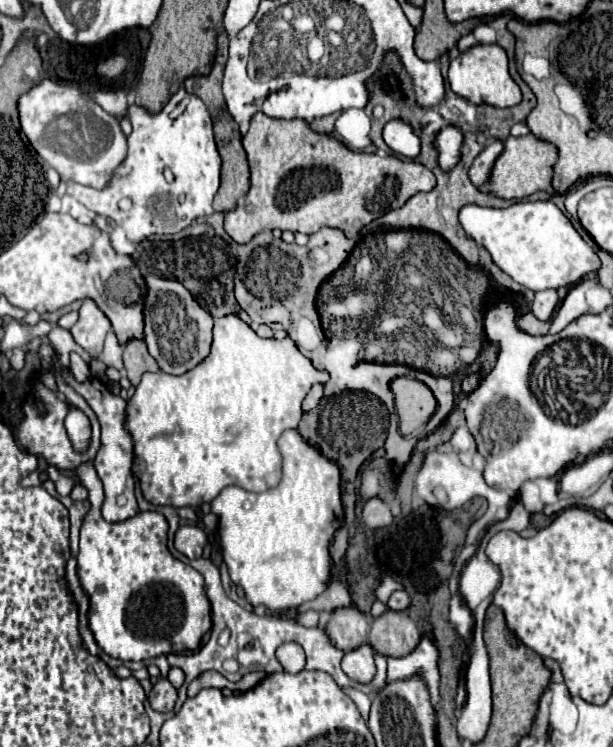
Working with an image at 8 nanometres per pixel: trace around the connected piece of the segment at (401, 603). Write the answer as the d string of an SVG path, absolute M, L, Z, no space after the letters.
M396 590L388 600L390 610L404 610L404 608L408 608L408 604L410 604L410 598L404 590Z

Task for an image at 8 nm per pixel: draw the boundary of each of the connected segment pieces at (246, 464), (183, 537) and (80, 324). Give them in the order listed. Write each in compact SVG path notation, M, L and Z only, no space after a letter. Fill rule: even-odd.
M236 314L216 318L214 320L212 350L198 366L194 366L192 370L188 370L182 376L172 376L172 374L166 374L162 370L146 372L142 376L142 382L136 386L134 396L128 400L124 426L126 426L128 434L134 440L134 470L132 470L134 478L140 482L140 488L146 490L146 496L148 496L148 500L152 504L156 504L156 506L158 504L168 504L168 506L174 506L174 508L180 508L180 506L198 508L204 502L212 502L220 494L220 490L226 488L226 486L240 486L240 488L250 490L250 492L264 492L268 488L274 488L280 482L280 476L282 476L282 456L280 456L276 440L280 438L280 434L284 430L298 426L300 416L302 416L302 400L306 398L306 394L312 388L312 384L316 384L316 382L326 384L328 378L330 378L330 374L324 372L324 370L314 368L310 358L306 358L288 336L284 340L276 340L276 338L264 340L244 320L240 320Z
M180 526L174 536L174 548L188 558L200 558L206 544L206 534L198 526Z
M90 298L82 300L80 320L72 326L72 336L88 354L102 352L102 344L104 344L104 338L106 338L110 328L112 328L110 320L96 306L96 302Z

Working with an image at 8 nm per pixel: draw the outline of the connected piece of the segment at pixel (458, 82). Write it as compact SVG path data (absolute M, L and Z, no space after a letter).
M476 44L450 62L448 82L452 92L466 98L472 104L488 104L494 108L510 108L522 102L522 92L508 72L508 58L498 44Z

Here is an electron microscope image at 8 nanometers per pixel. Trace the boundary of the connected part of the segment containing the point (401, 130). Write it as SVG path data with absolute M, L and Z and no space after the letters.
M394 118L394 120L390 120L386 124L384 142L388 144L390 150L394 150L396 154L402 154L402 156L406 156L410 160L420 156L420 148L422 148L420 136L402 118Z

